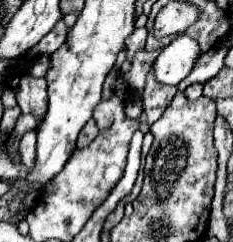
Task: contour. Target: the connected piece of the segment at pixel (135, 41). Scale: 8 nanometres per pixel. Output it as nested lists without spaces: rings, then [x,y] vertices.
[[[142,27],[142,28],[135,29],[133,34],[131,34],[129,38],[127,38],[125,44],[127,44],[126,58],[128,61],[131,61],[132,57],[138,51],[143,50],[146,43],[147,36],[148,36],[148,30],[146,29],[146,27]]]

